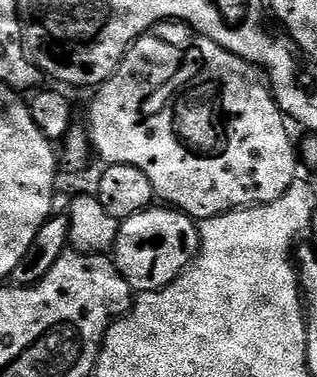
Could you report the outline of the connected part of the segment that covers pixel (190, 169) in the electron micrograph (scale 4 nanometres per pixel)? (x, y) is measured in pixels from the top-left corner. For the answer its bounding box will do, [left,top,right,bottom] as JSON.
[90,36,300,220]

